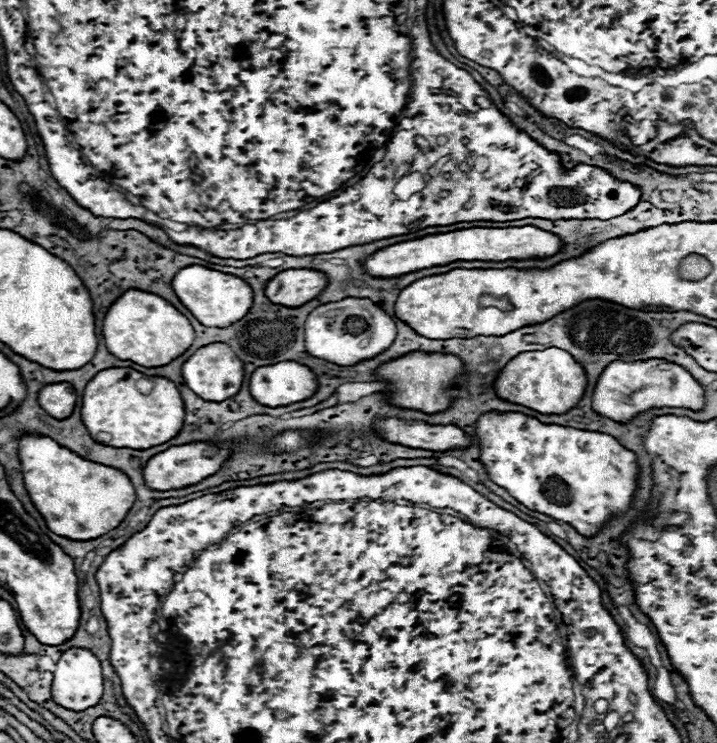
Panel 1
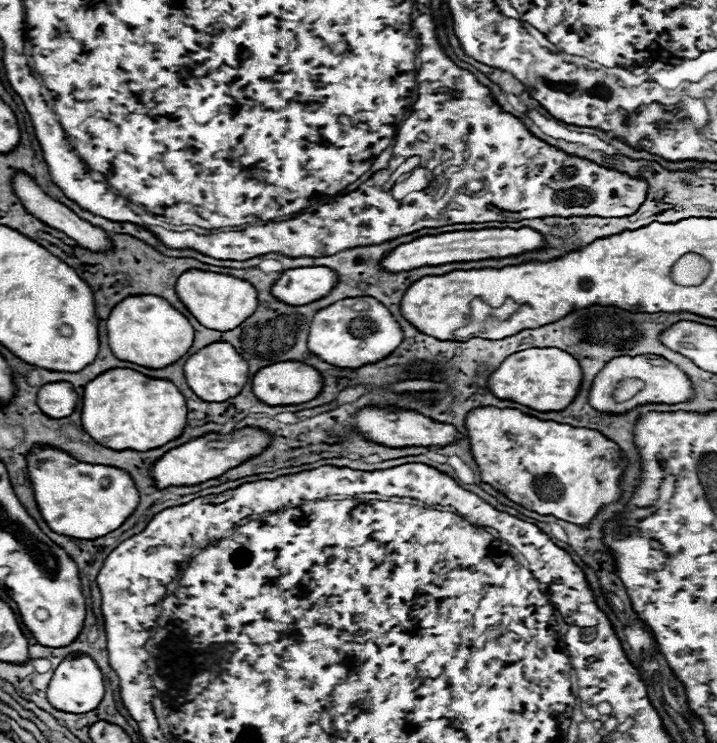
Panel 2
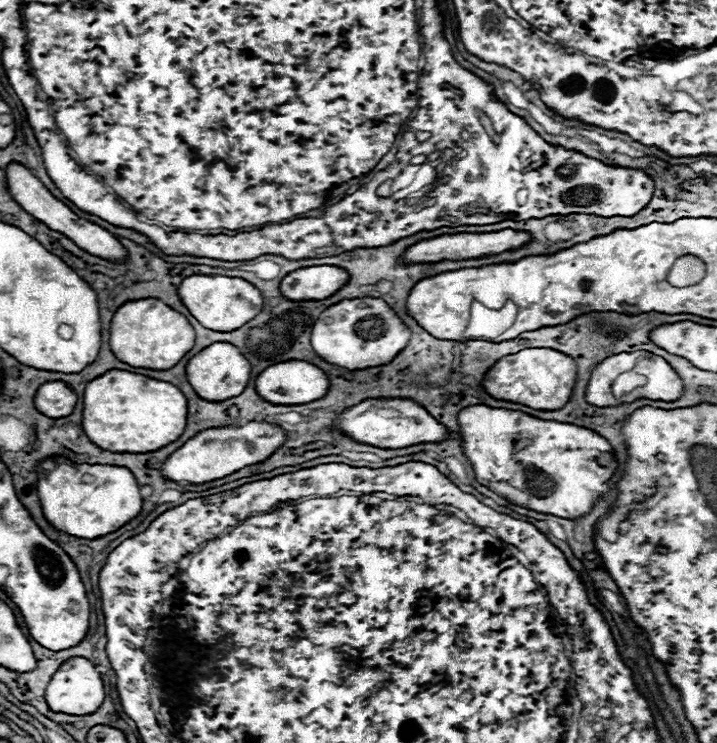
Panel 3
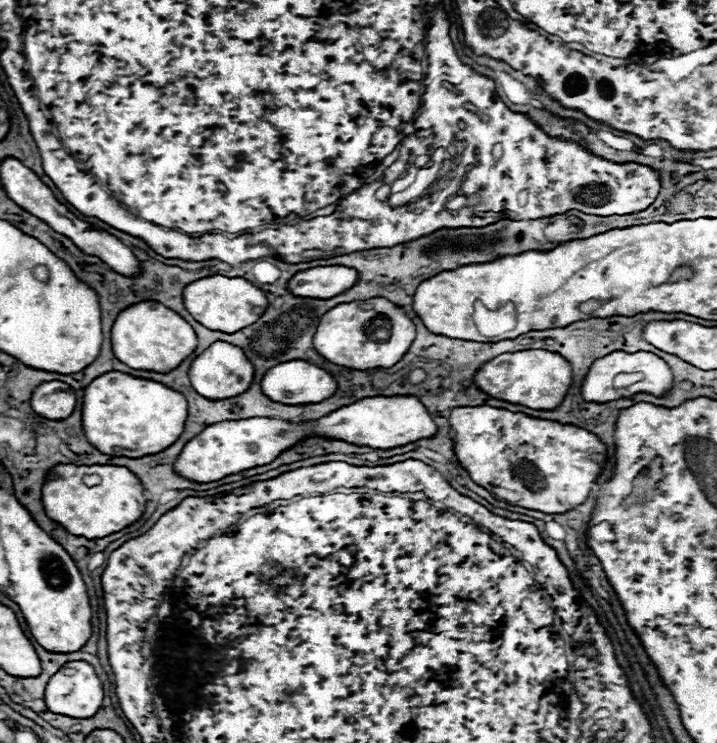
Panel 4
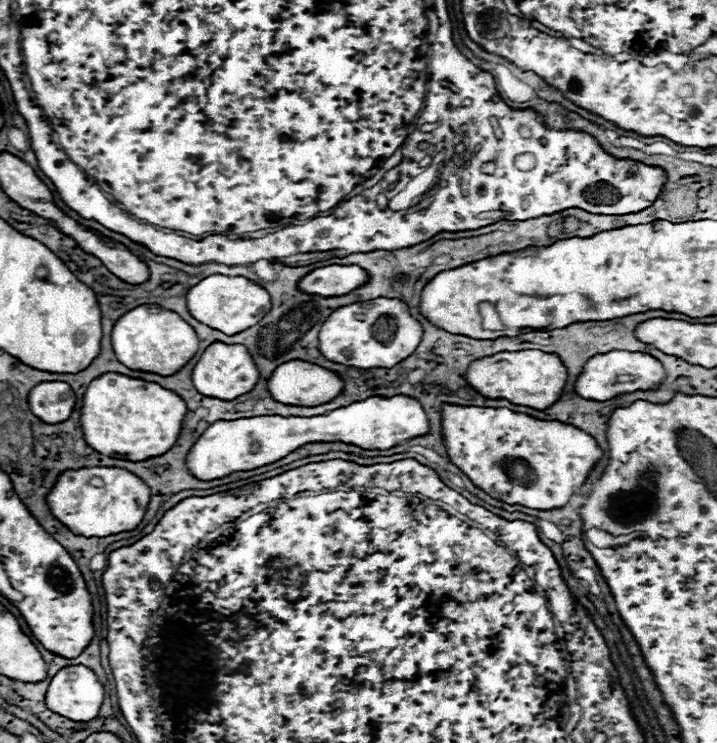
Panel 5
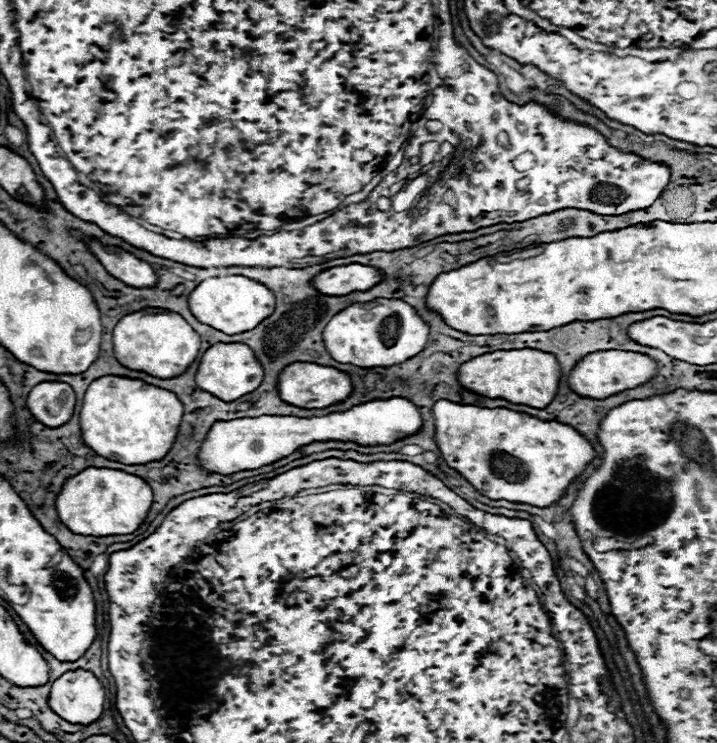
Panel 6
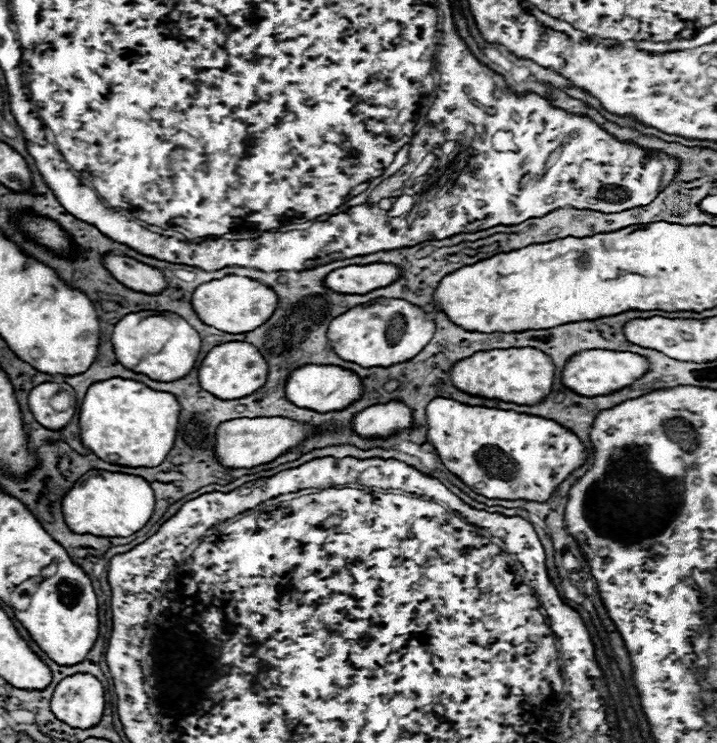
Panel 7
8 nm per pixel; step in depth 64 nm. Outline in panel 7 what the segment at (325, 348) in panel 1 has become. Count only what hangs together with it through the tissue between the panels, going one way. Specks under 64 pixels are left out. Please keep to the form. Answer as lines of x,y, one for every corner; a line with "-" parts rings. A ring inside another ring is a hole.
388,298
382,304
360,304
334,318
328,328
328,340
342,360
350,360
362,368
392,366
414,358
432,340
436,332
434,320
426,312
406,300

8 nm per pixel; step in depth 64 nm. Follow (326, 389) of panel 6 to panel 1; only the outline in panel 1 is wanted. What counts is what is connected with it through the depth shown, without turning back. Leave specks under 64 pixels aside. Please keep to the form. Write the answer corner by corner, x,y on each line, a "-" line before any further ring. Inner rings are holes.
290,360
290,364
256,368
250,376
250,394
258,404
266,404
270,408
308,400
316,390
316,374
294,360

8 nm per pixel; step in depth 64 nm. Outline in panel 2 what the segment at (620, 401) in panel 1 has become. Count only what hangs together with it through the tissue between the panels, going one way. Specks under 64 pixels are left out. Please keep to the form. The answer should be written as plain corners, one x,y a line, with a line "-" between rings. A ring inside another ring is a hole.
646,354
646,356
616,356
616,358
608,360
592,380
592,388
590,388
590,394
588,394
588,404
596,410
602,410
602,412
626,412
626,410
630,410
638,404
646,404
646,402
678,404
678,402
686,402
690,398
692,398
692,384
688,380
688,376
680,368
670,364
668,360
664,360
660,356
-
622,378
642,378
646,384
630,400
616,402
614,400
614,388
618,386
618,382

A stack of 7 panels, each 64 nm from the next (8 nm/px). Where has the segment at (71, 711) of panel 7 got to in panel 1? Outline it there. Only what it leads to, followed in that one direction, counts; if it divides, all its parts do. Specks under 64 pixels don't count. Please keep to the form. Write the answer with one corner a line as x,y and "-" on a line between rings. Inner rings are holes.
70,648
66,650
60,660
56,662
56,670
54,670
54,682
52,682
52,700
56,704
60,704
66,710
86,710
92,708
100,702
104,686
102,686
102,668
98,658
90,652
90,650
82,650
82,648

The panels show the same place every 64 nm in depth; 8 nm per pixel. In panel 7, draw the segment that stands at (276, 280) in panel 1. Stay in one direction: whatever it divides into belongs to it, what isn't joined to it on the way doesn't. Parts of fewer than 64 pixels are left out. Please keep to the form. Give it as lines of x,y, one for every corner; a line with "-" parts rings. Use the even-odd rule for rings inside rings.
364,264
364,266
346,266
334,270
326,278
326,286
334,292
358,292
366,294
384,286
390,286
400,278
400,268
394,264

